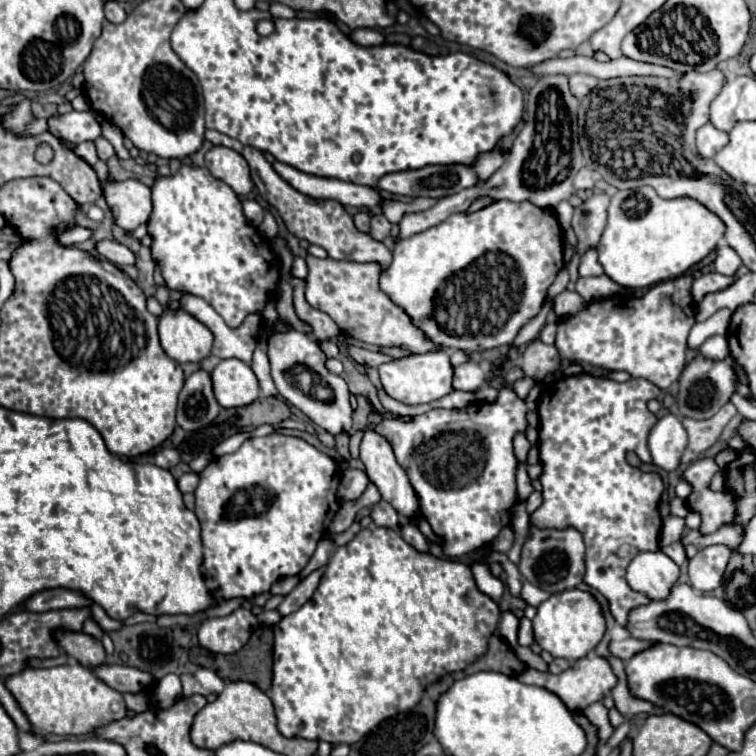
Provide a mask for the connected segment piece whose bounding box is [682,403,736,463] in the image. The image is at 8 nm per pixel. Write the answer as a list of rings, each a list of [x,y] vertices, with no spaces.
[[[726,403],[720,407],[718,413],[714,413],[708,419],[690,419],[684,417],[682,425],[688,433],[688,447],[682,455],[682,463],[696,461],[706,449],[710,449],[722,435],[728,421],[736,415],[736,407],[732,403]]]

